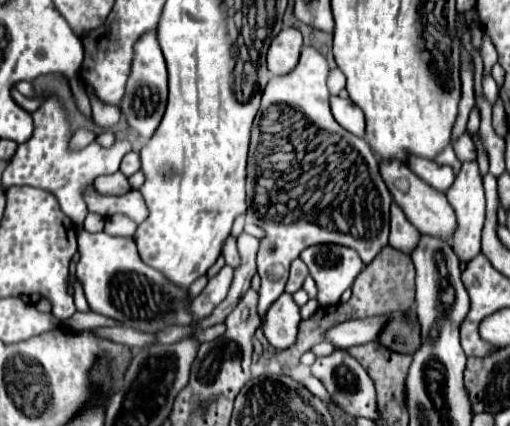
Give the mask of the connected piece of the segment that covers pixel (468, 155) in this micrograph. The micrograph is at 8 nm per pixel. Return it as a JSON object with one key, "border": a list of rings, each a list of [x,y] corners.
{"border":[[[464,131],[458,139],[452,141],[452,147],[454,147],[454,153],[460,161],[472,161],[476,159],[476,147],[468,135],[468,131]]]}

